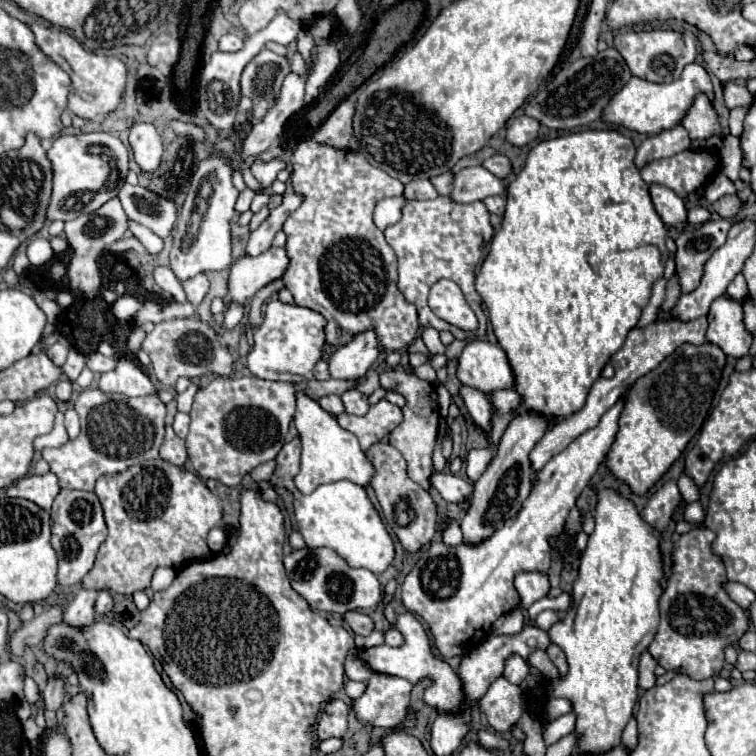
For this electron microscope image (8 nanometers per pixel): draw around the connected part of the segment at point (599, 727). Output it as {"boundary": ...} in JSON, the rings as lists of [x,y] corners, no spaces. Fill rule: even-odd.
{"boundary":[[[600,491],[596,505],[596,529],[588,537],[588,547],[582,553],[578,579],[572,593],[572,609],[566,619],[554,625],[548,635],[568,659],[568,673],[558,681],[546,683],[548,697],[564,697],[572,703],[576,715],[574,735],[578,739],[576,751],[582,755],[600,755],[622,743],[622,731],[632,719],[634,705],[638,699],[638,662],[640,653],[650,645],[658,627],[658,599],[662,595],[662,555],[658,537],[650,525],[646,525],[636,507],[622,499],[614,491]]]}

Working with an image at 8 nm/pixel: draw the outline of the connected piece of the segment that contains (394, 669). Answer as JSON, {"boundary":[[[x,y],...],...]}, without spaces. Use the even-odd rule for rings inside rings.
{"boundary":[[[410,611],[400,613],[396,623],[392,625],[396,631],[402,633],[404,643],[400,647],[390,647],[388,643],[382,643],[378,647],[366,647],[360,649],[358,657],[376,673],[384,673],[384,675],[394,675],[394,677],[402,677],[408,679],[410,683],[416,683],[422,677],[430,677],[434,679],[434,685],[430,685],[424,693],[424,703],[438,709],[440,713],[458,713],[466,709],[466,695],[464,695],[464,685],[462,679],[458,677],[458,673],[440,657],[434,653],[432,649],[432,641],[428,631],[424,629],[424,625],[418,621],[418,617]]]}

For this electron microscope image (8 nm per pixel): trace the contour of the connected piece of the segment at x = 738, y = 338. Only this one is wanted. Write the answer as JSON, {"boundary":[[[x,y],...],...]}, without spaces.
{"boundary":[[[720,297],[712,303],[708,313],[708,333],[706,339],[718,345],[726,355],[742,359],[748,355],[752,335],[744,329],[742,323],[742,305]]]}

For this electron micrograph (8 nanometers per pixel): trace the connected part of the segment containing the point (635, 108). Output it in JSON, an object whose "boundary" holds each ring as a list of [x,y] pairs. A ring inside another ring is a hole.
{"boundary":[[[690,63],[686,65],[682,77],[678,81],[672,83],[652,83],[640,77],[632,77],[604,107],[602,111],[602,121],[610,123],[610,125],[620,125],[626,127],[630,131],[636,133],[644,133],[644,135],[652,135],[652,133],[660,133],[662,129],[672,129],[674,125],[680,123],[680,119],[686,115],[688,107],[692,105],[696,93],[706,93],[710,99],[714,99],[714,91],[712,91],[712,81],[710,75],[706,73],[706,69],[700,63]]]}

